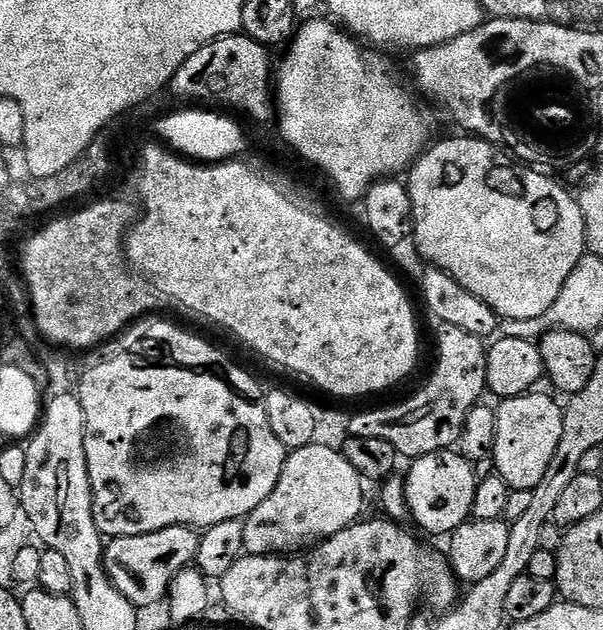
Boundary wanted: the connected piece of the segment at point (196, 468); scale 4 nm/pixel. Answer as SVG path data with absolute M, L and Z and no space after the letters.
M143 319L138 323L132 324L126 330L127 349L123 349L120 353L115 353L112 357L107 357L104 361L99 361L83 378L77 383L77 396L81 403L81 411L85 415L85 459L89 467L89 479L91 480L91 494L93 495L93 519L97 523L100 533L104 538L128 537L129 535L145 535L153 531L161 531L165 527L173 527L174 525L189 525L192 527L206 527L208 525L216 525L217 523L225 523L225 519L245 519L257 507L261 507L261 503L265 503L265 499L269 499L269 495L277 487L277 479L281 479L281 471L283 465L287 461L289 450L281 443L281 439L277 439L277 435L273 435L273 427L269 427L269 415L267 414L267 398L265 396L264 386L259 386L259 381L247 369L242 369L235 361L230 361L221 350L215 345L210 345L207 341L202 341L199 337L194 337L191 333L186 333L183 329L178 329L175 325L170 325L167 321L147 321L151 319Z

